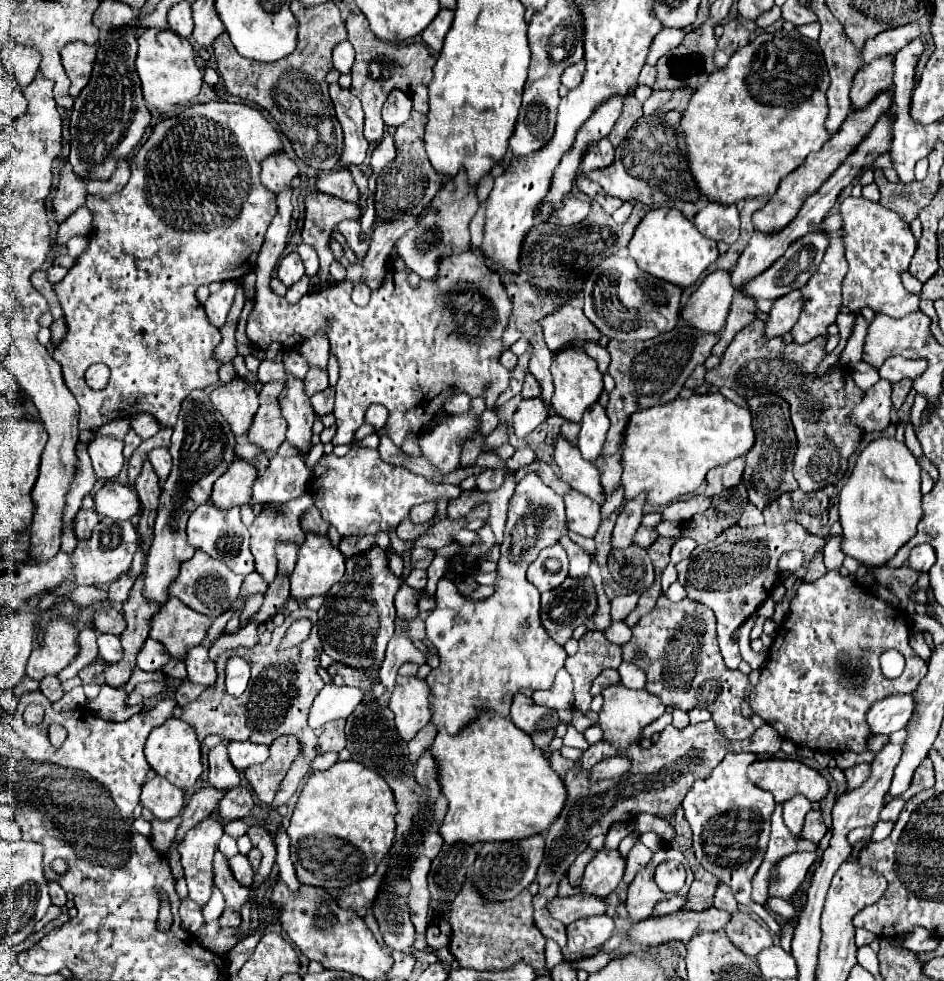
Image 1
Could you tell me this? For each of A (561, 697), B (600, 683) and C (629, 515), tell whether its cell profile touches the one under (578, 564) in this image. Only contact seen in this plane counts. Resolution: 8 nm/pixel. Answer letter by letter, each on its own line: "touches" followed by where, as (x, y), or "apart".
A: apart
B: apart
C: apart

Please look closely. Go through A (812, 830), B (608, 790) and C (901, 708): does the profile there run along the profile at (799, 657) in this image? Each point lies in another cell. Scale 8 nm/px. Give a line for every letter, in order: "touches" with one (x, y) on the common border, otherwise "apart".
A: apart
B: touches (774, 729)
C: touches (878, 701)

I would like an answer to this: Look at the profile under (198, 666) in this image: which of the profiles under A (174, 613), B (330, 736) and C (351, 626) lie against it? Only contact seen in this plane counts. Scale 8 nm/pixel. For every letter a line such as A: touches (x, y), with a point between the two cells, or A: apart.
A: touches (193, 648)
B: touches (216, 675)
C: apart

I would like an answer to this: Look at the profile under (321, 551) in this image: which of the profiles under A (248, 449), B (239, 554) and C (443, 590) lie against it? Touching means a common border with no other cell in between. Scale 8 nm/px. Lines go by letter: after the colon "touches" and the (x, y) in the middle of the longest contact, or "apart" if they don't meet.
A: apart
B: apart
C: apart

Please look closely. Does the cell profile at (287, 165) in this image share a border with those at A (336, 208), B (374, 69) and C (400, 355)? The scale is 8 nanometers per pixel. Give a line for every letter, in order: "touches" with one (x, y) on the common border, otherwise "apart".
A: apart
B: apart
C: touches (284, 192)

